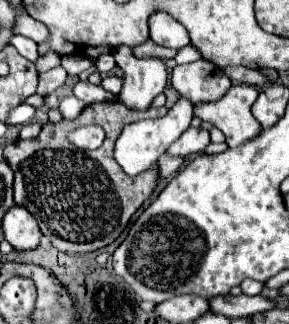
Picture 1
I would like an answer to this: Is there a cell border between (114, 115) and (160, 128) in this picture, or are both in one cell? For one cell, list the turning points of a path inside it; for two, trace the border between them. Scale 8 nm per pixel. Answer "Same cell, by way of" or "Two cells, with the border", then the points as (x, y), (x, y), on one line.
Two cells, with the border (114, 156), (116, 140), (128, 124), (141, 119), (161, 118), (169, 110)

